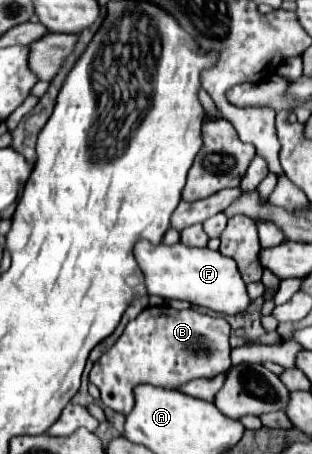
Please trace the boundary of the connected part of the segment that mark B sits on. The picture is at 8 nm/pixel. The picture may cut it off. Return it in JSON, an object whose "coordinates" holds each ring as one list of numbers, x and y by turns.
{"coordinates":[[149,306,135,320,131,320,121,338,93,364,89,380,101,390,101,400,115,412,129,414,133,408,133,388,139,384,153,384,161,388,179,388,193,378,217,376,229,370,229,332,231,326,221,316,209,316,195,308,173,310,171,306]]}

